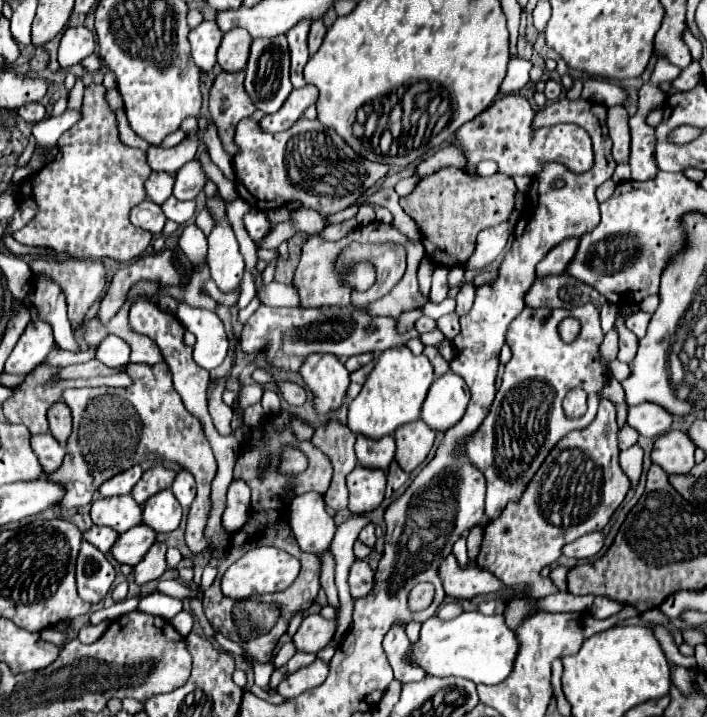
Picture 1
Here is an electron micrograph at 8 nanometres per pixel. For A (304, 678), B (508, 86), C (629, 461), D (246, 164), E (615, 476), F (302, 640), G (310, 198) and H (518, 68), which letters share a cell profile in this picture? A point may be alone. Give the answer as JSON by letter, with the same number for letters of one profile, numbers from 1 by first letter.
{"A":1,"B":2,"C":3,"D":4,"E":5,"F":6,"G":4,"H":2}

